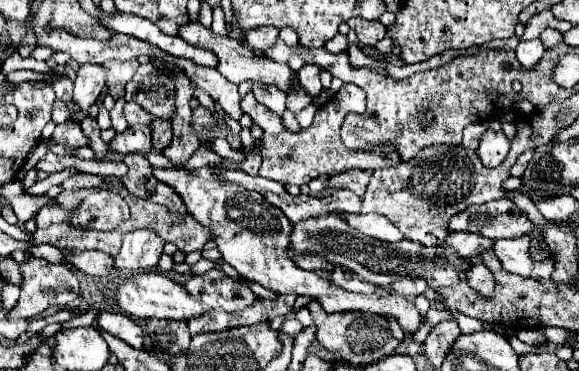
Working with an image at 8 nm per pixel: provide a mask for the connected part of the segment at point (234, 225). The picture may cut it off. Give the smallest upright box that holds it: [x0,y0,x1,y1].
[155,167,425,337]

